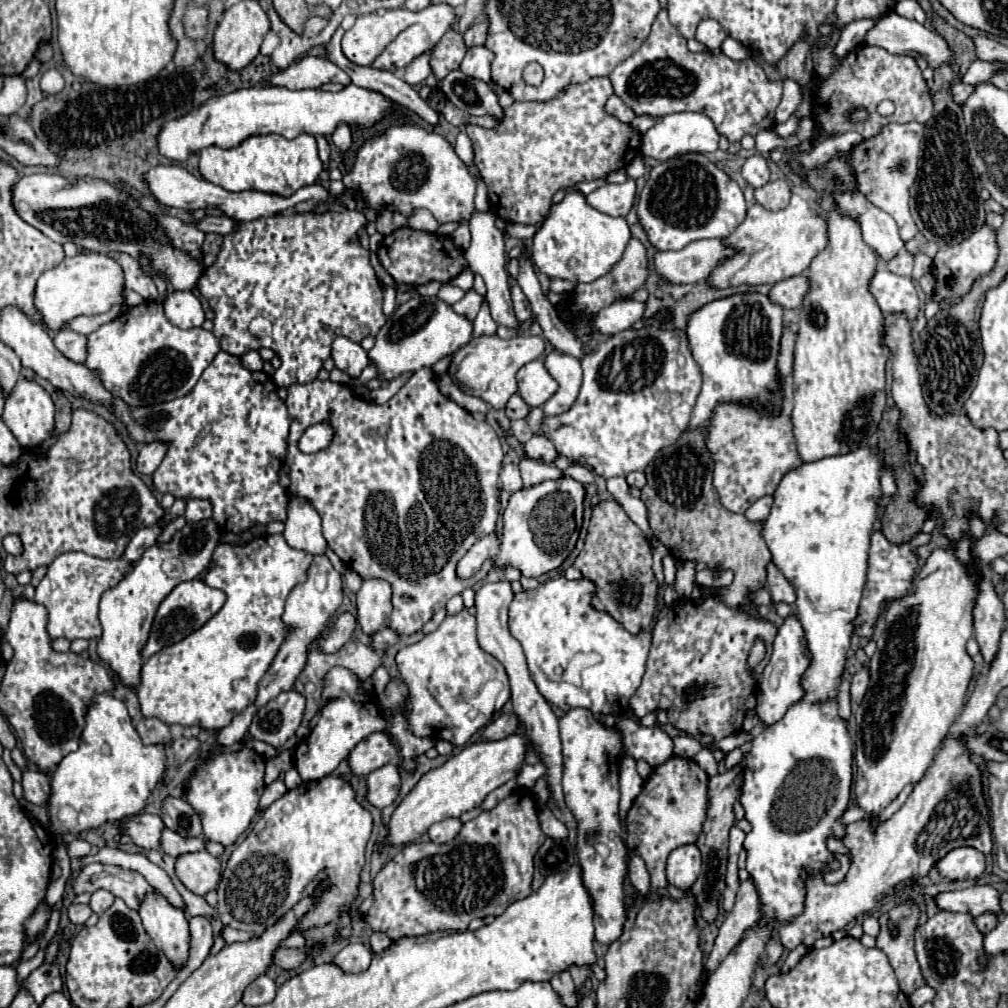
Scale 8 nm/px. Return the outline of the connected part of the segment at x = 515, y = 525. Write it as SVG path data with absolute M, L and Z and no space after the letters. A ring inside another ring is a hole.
M561 477L557 481L543 481L539 485L515 491L503 511L503 539L497 543L497 535L487 535L477 541L465 557L457 563L457 575L467 579L473 577L485 559L493 559L497 565L513 565L525 577L541 577L557 569L573 551L577 535L583 523L583 499L585 487L571 479Z

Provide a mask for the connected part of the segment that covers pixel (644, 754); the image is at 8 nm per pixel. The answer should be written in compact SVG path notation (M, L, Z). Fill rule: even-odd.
M621 717L617 729L623 733L623 749L633 759L643 759L651 767L665 763L673 755L673 741L663 727L641 727L629 717Z

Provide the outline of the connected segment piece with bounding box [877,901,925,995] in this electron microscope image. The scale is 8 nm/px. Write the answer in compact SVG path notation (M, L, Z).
M907 901L907 903L901 903L897 907L893 907L891 911L883 913L879 917L879 925L881 925L881 931L877 935L877 947L881 951L887 953L893 969L895 969L895 975L897 975L897 981L899 981L899 987L905 995L911 995L915 989L923 987L925 985L925 979L921 977L921 971L919 971L919 965L917 965L917 959L915 959L915 951L913 951L913 935L915 935L915 929L917 929L917 921L919 921L919 905Z

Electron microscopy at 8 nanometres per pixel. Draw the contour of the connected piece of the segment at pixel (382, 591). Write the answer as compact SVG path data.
M369 579L363 581L357 593L357 621L365 635L377 633L377 629L389 627L391 617L391 587L387 581Z

